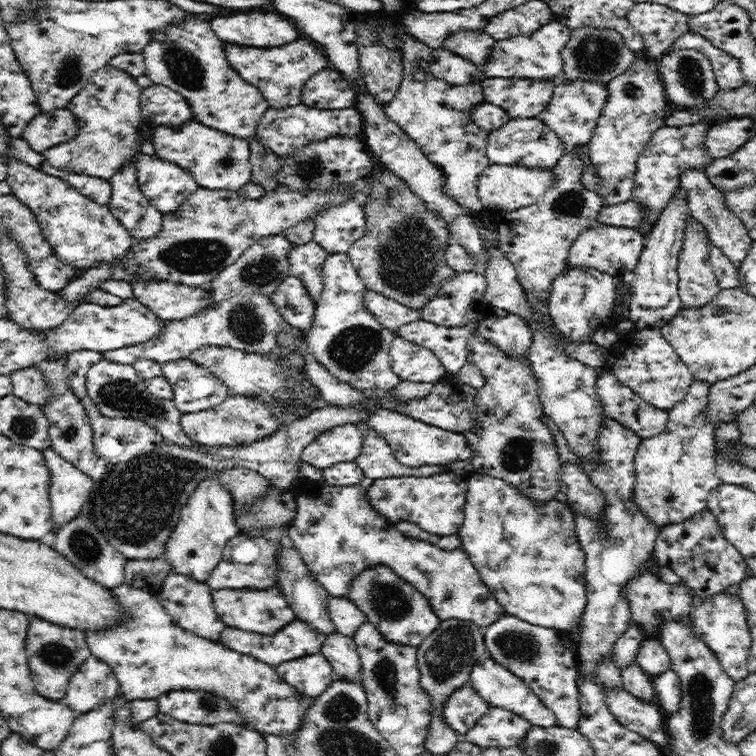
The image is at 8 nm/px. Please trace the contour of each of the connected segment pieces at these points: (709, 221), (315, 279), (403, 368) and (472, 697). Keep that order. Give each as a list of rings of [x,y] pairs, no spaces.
[[[704,170],[685,172],[684,174],[681,174],[680,179],[681,186],[688,191],[691,216],[694,220],[700,221],[703,226],[710,231],[711,244],[725,254],[736,270],[736,277],[739,281],[738,288],[750,296],[750,291],[742,286],[742,280],[744,280],[744,277],[742,277],[742,266],[744,266],[744,260],[746,260],[746,256],[748,256],[752,244],[752,239],[748,236],[748,233],[746,233],[746,227],[744,227],[740,219],[736,218],[732,212],[726,209],[720,191],[712,184],[712,181],[708,178],[708,175]]]
[[[313,238],[304,244],[293,244],[288,252],[289,272],[308,286],[312,297],[322,293],[321,271],[329,253]]]
[[[395,337],[389,346],[390,366],[401,381],[433,384],[445,375],[442,361],[428,348]]]
[[[468,682],[446,694],[440,702],[440,717],[459,738],[464,739],[490,707]]]

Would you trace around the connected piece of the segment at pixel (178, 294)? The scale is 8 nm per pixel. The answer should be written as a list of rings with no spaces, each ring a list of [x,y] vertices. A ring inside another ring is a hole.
[[[133,284],[137,299],[162,321],[184,319],[200,311],[208,302],[206,288],[187,288],[176,284]]]

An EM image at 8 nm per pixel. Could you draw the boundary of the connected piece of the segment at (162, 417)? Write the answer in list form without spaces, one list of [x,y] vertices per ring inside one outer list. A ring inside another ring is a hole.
[[[100,358],[90,364],[86,372],[85,386],[88,397],[102,416],[108,418],[134,419],[156,431],[161,440],[176,444],[191,444],[181,425],[183,412],[171,400],[155,396],[146,387],[145,379],[137,375],[131,364]]]

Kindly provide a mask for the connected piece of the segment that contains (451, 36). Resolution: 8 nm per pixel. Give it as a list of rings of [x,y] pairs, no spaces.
[[[458,28],[454,32],[448,32],[440,46],[465,60],[472,61],[478,67],[489,58],[494,42],[495,38],[484,28]]]

